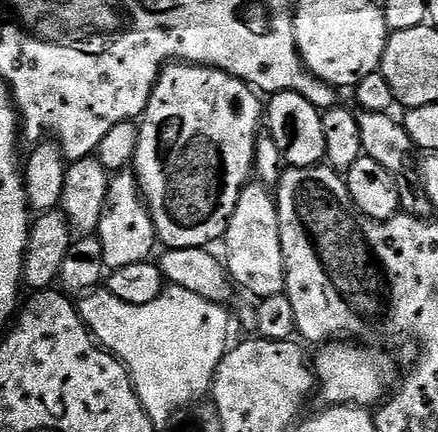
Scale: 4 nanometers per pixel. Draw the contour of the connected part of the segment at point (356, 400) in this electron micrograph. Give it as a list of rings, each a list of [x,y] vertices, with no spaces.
[[[329,342],[317,352],[320,353],[316,360],[314,356],[314,380],[318,385],[318,396],[320,392],[325,405],[351,404],[371,409],[397,387],[396,364],[384,353],[387,351],[379,347],[361,346],[356,342]]]

